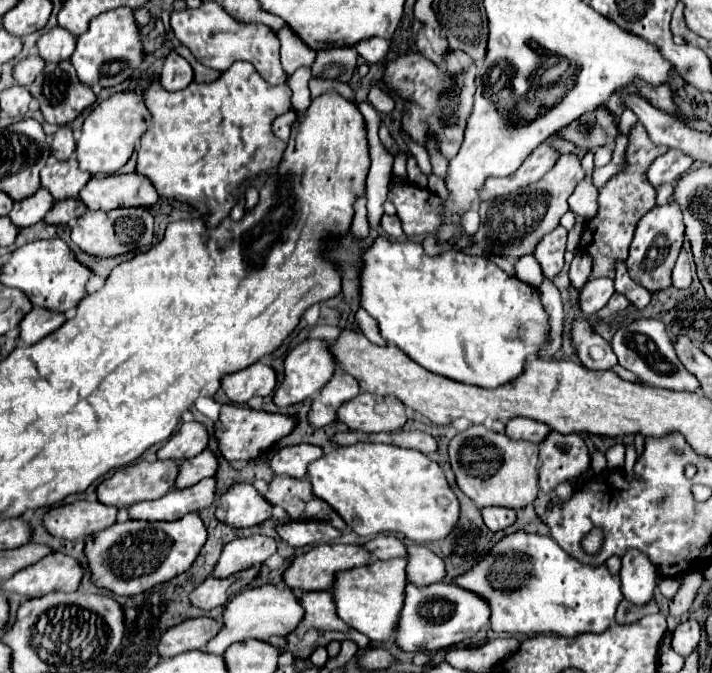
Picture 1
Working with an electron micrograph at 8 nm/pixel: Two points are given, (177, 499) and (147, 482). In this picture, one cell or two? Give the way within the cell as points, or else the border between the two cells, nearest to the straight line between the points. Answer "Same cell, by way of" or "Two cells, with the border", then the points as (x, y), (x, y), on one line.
Two cells, with the border (129, 507), (133, 506), (134, 504), (137, 504), (138, 502), (145, 502), (162, 498), (162, 496), (170, 492), (172, 488), (175, 488)

